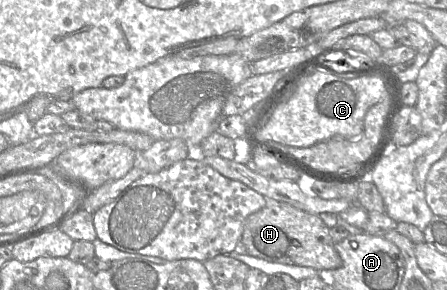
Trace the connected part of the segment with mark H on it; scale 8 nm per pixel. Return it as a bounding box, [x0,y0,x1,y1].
[240,200,342,273]

